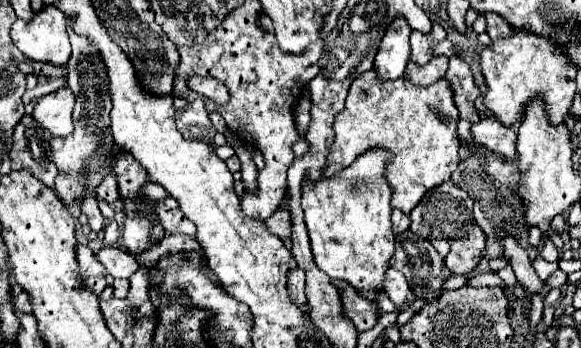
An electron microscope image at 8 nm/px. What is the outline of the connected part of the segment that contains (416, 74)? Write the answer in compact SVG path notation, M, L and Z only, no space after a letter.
M434 56L426 66L422 68L414 68L412 64L408 64L404 78L408 78L410 82L418 84L418 86L432 86L438 80L444 78L448 68L448 60L444 56Z

